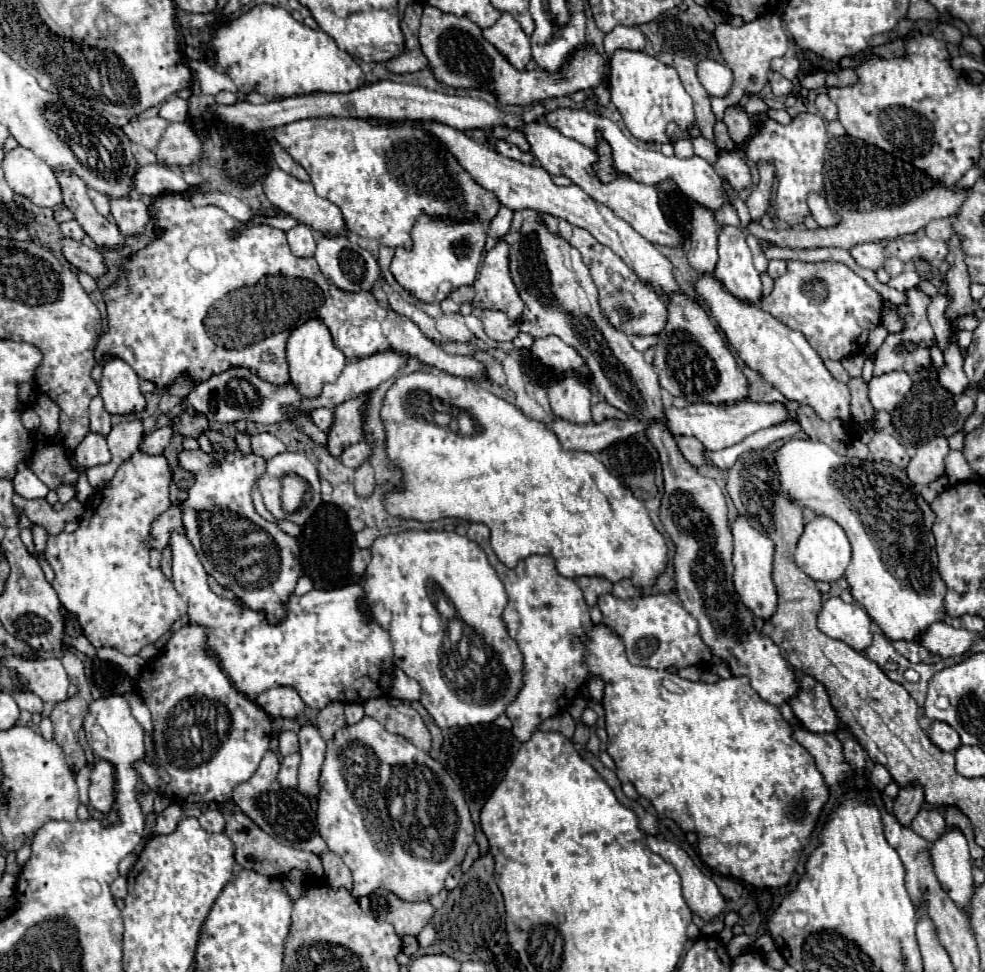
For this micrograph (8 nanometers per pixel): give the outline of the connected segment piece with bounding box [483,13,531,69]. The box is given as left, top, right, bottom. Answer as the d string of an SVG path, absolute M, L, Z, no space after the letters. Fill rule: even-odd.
M501 13L493 27L483 29L483 37L515 67L525 69L531 59L529 37L523 33L519 21L511 13Z

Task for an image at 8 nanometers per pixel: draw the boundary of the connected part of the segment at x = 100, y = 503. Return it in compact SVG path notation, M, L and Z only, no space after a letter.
M137 451L129 461L119 465L109 485L93 493L79 521L79 529L53 535L47 541L47 563L55 571L53 589L61 605L77 615L81 631L93 647L113 647L125 655L137 655L143 647L165 635L171 625L187 613L187 603L175 591L171 579L167 579L161 569L151 569L149 565L149 529L153 519L171 507L169 487L171 473L167 459L163 455L145 455Z

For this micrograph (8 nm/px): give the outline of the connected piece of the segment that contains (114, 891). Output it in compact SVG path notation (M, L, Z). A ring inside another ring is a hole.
M117 877L113 883L111 883L111 895L115 899L125 899L127 897L127 879L125 877Z

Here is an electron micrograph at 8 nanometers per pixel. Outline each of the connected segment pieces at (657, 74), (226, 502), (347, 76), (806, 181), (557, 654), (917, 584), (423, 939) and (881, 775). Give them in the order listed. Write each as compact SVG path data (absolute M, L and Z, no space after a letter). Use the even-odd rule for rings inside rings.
M619 49L613 53L609 59L609 91L611 103L623 115L625 127L641 141L667 143L665 127L669 121L675 121L681 129L687 129L687 125L695 121L693 101L683 89L677 71L643 51Z
M197 449L197 451L181 451L179 453L179 465L185 469L185 471L189 471L189 473L193 473L195 475L195 483L193 483L193 487L187 491L187 499L181 503L181 513L183 513L183 529L185 529L185 537L191 541L191 545L195 547L195 551L197 551L197 557L201 557L199 561L201 561L201 565L205 567L205 571L207 573L211 573L215 579L217 579L217 583L219 585L223 585L223 587L227 587L227 589L231 589L249 609L253 609L253 611L261 611L265 617L267 617L267 621L271 623L271 625L277 625L277 623L281 623L285 617L287 617L287 603L289 603L289 597L293 595L293 589L295 589L295 585L297 585L297 579L299 579L299 573L301 573L301 561L299 561L299 545L297 545L297 541L293 539L293 537L289 537L287 533L283 533L275 523L267 523L257 511L255 511L255 507L253 507L253 483L255 481L259 481L261 477L263 477L263 473L265 473L265 459L263 457L259 457L259 455L255 455L255 453L249 453L249 455L245 455L245 453L241 453L239 449L233 449L233 451L223 451L221 455L219 455L219 463L217 465L213 465L213 461L215 461L215 451L211 451L211 453L205 453L205 451L201 451L201 449Z
M257 5L239 19L221 25L215 35L219 65L231 75L235 85L251 93L257 89L267 99L313 95L313 93L351 93L365 85L365 75L353 57L337 47L325 33L297 23L285 9Z
M801 113L797 115L789 125L781 125L773 119L767 119L761 123L757 133L747 143L745 151L749 161L773 161L775 165L775 177L777 177L777 197L775 197L775 209L777 217L787 221L789 225L803 223L803 219L809 215L807 209L807 193L809 191L823 191L823 157L827 149L827 131L825 121L821 115L813 113Z
M471 523L467 537L483 547L509 595L503 617L509 635L517 641L525 657L525 685L517 699L507 707L507 717L513 721L513 735L519 741L527 741L545 719L567 709L571 699L589 681L587 665L581 663L585 653L585 633L593 625L589 619L589 605L577 583L557 573L551 557L531 555L519 561L515 569L509 569L493 553L489 545L489 529L485 525Z
M793 439L777 449L775 455L783 493L791 501L797 501L797 505L809 507L817 515L827 515L845 529L853 547L853 559L845 571L851 595L883 635L889 641L917 641L933 623L941 621L939 613L945 611L945 583L937 571L935 537L931 531L935 513L917 493L905 471L887 463L841 457L825 443L809 439Z
M427 925L419 935L417 935L417 941L419 941L419 947L429 947L433 945L437 939L437 931L433 925Z
M875 765L875 767L871 769L871 773L869 773L869 781L871 781L871 785L873 785L877 791L883 791L885 785L891 781L891 775L889 775L889 771L887 771L883 765Z

